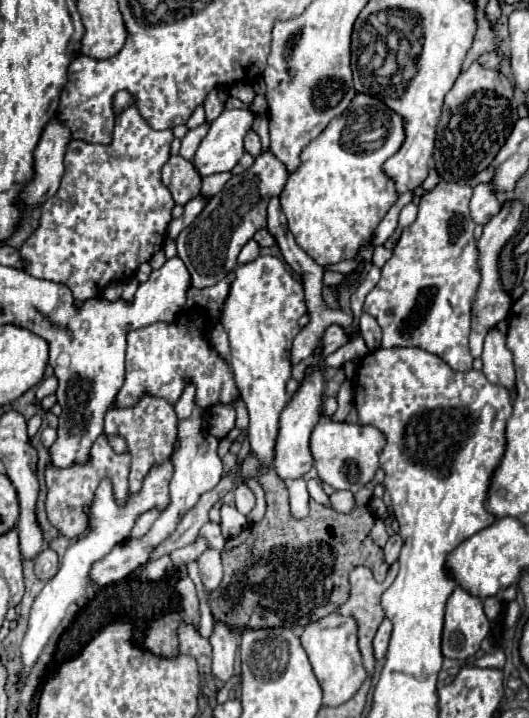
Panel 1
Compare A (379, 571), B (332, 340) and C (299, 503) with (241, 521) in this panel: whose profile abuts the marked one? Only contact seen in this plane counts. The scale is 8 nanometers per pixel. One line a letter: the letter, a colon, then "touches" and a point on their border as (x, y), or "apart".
A: touches (238, 533)
B: apart
C: apart

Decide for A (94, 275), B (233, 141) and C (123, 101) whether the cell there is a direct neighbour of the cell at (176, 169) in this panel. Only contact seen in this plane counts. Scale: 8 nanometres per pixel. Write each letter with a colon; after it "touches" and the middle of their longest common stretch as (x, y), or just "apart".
A: touches (165, 184)
B: touches (196, 169)
C: apart

